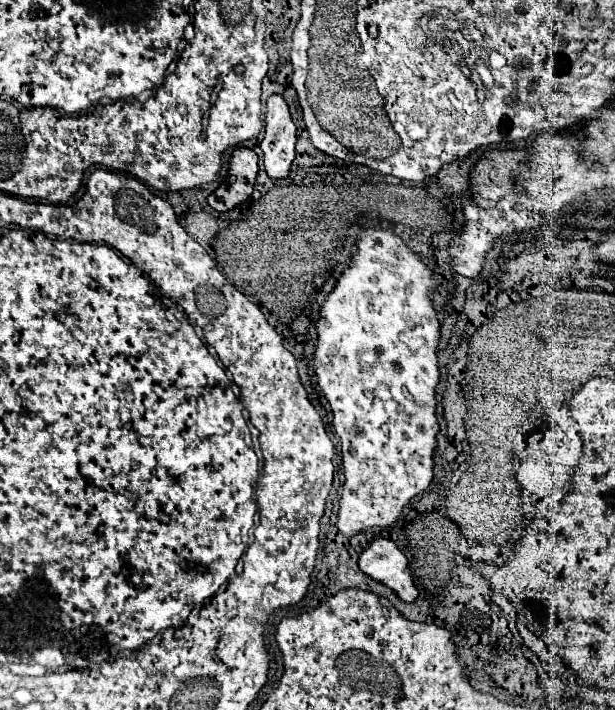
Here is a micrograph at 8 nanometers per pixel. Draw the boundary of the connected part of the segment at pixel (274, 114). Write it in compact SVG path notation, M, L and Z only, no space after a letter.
M272 95L268 99L264 129L266 133L260 143L264 151L264 169L270 179L288 177L296 153L296 125L280 95Z

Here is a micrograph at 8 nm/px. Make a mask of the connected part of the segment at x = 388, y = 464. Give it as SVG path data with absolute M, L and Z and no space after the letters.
M366 229L362 237L356 243L358 253L352 257L350 267L340 275L338 285L330 293L330 297L322 305L322 319L318 321L318 345L314 353L314 371L318 377L318 385L324 391L332 413L334 413L334 431L340 437L340 451L342 451L342 465L344 465L344 477L346 483L342 487L340 497L340 509L338 509L338 529L352 537L368 527L388 527L392 525L398 515L402 513L404 505L428 489L432 481L432 453L436 447L436 433L438 433L438 419L436 419L436 385L440 381L438 361L436 361L436 345L440 337L440 321L436 317L436 311L430 301L430 289L434 287L434 273L420 261L418 255L412 253L410 247L402 239L398 239L394 233L384 229Z

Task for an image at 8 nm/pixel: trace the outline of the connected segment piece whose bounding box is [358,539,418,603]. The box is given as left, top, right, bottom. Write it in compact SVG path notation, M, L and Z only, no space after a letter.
M376 539L358 559L358 567L368 577L390 587L404 603L418 597L414 579L408 569L408 559L390 539Z

